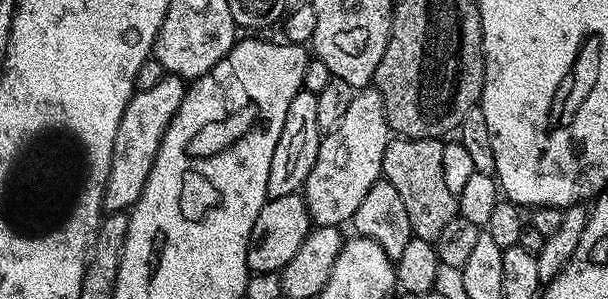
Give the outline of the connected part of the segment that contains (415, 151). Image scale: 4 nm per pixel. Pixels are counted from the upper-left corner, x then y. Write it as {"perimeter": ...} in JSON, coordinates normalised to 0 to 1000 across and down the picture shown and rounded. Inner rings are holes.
{"perimeter":[[[650,452],[632,502],[628,589],[651,622],[658,676],[664,676],[664,706],[671,716],[671,756],[686,799],[715,806],[724,796],[730,756],[753,719],[753,662],[737,635],[730,609],[729,472],[715,462],[671,462]]]}

